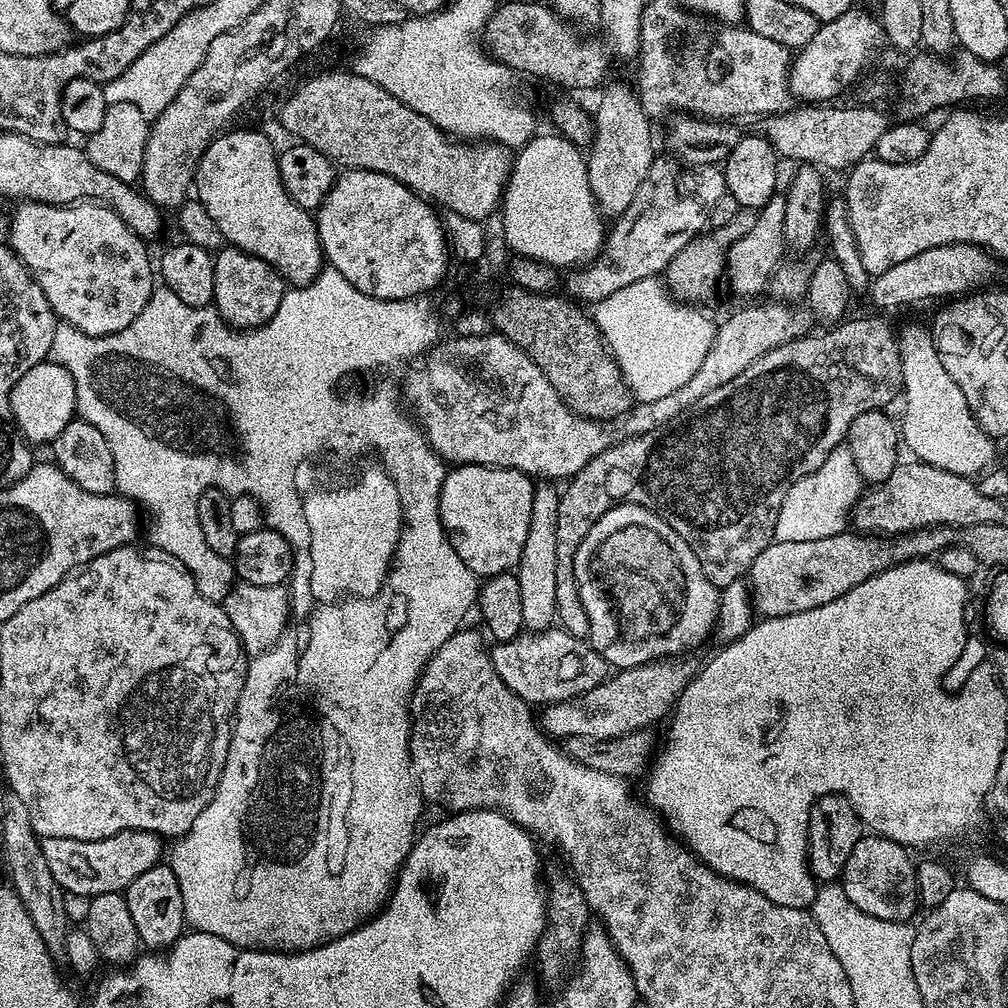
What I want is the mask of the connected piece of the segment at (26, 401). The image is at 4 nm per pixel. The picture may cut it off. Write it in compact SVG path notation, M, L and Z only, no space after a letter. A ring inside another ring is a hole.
M45 362L26 370L26 374L22 374L22 378L18 378L12 387L9 396L12 418L21 436L33 445L47 445L58 438L58 434L62 434L62 430L66 430L66 426L77 415L74 378L70 378L67 370L55 362Z

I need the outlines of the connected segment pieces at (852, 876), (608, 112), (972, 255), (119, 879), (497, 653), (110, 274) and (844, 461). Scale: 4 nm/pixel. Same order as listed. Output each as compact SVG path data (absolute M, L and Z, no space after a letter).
M875 834L861 835L858 846L846 858L842 883L846 898L866 914L883 920L911 921L918 909L916 864L904 845Z
M611 84L599 93L600 105L596 112L594 108L596 137L590 145L592 153L589 151L586 159L590 188L597 207L601 213L616 218L626 210L626 206L630 206L630 202L634 202L634 194L638 194L638 186L642 186L642 181L646 179L646 170L650 170L652 165L653 121L644 113L640 97L629 85L627 88L624 84Z
M947 244L924 250L898 266L890 266L870 284L872 300L880 308L908 308L911 304L924 304L927 300L940 300L943 296L960 298L971 288L988 284L1000 272L1001 261L991 251L978 248L974 244Z
M126 830L101 840L75 840L74 838L43 837L40 840L42 858L65 894L82 894L89 898L107 892L123 893L138 878L155 864L161 863L160 851L165 841L155 832Z
M553 626L546 632L537 634L521 634L512 640L497 643L490 652L494 670L506 682L506 686L518 698L522 698L530 706L547 706L550 704L561 704L563 700L573 700L576 696L586 694L603 684L610 675L610 665L601 658L583 639L576 639L568 632Z
M20 202L15 205L12 225L8 228L6 243L15 252L21 264L36 279L52 312L63 323L74 326L88 336L109 336L126 330L152 297L154 264L148 261L145 241L127 228L109 208L95 202L81 202L71 206Z
M846 446L835 448L826 462L806 478L790 486L788 496L782 502L776 523L776 540L782 542L814 542L830 538L849 527L850 517L860 503L862 481L858 466L854 466L854 454Z

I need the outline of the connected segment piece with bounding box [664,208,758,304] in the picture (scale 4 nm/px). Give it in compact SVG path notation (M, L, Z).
M741 208L734 220L727 223L726 226L706 230L691 239L665 269L664 280L669 293L679 301L689 304L699 304L698 302L710 299L727 271L729 248L750 233L751 228L757 222L757 214L757 209Z

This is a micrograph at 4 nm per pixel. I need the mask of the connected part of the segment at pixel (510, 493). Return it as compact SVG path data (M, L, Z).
M461 464L445 475L440 491L440 521L450 546L477 578L512 572L522 558L534 506L534 480L517 468Z

